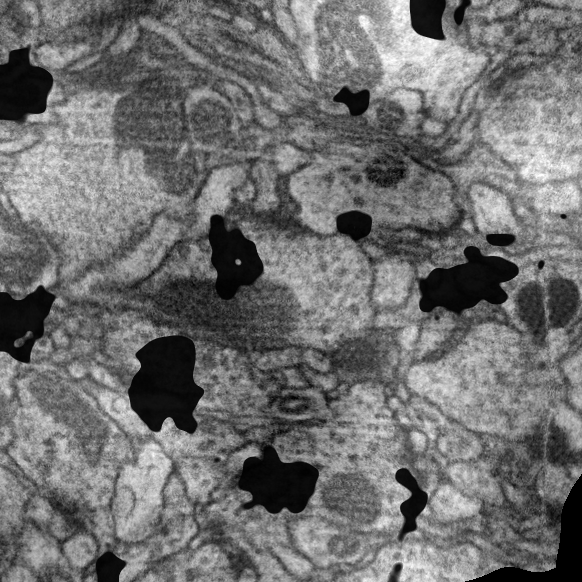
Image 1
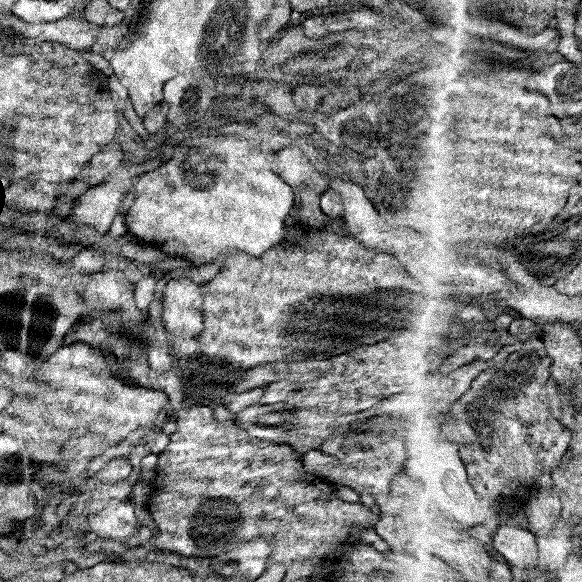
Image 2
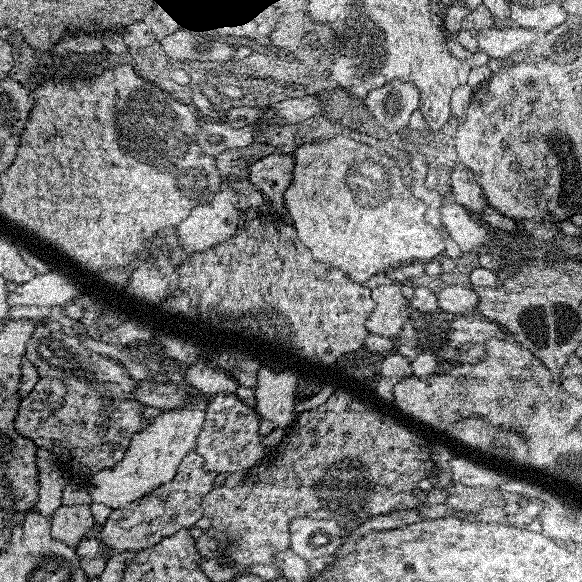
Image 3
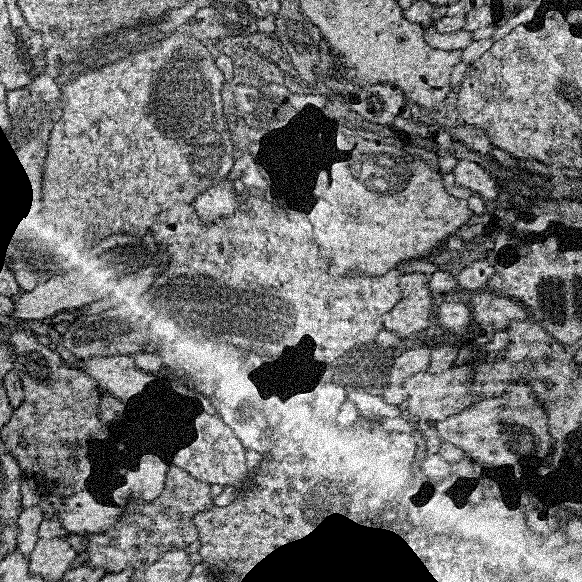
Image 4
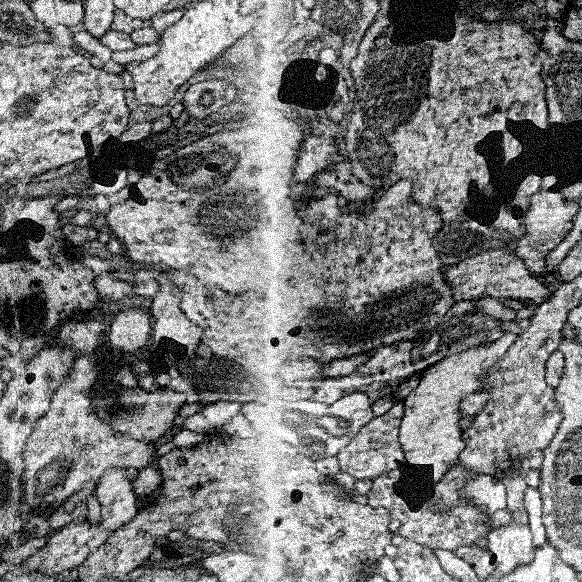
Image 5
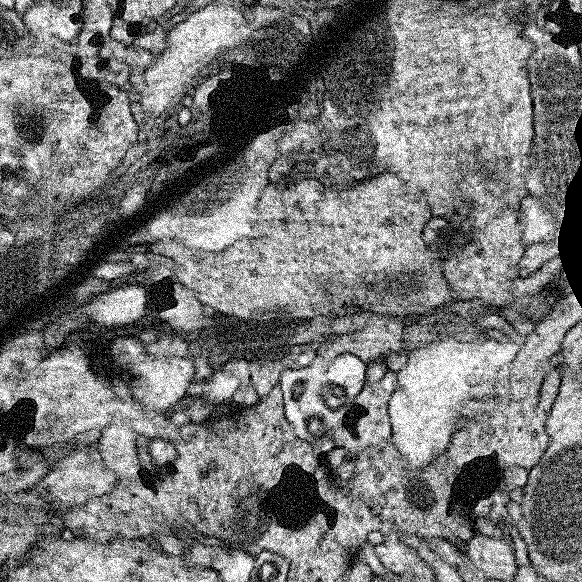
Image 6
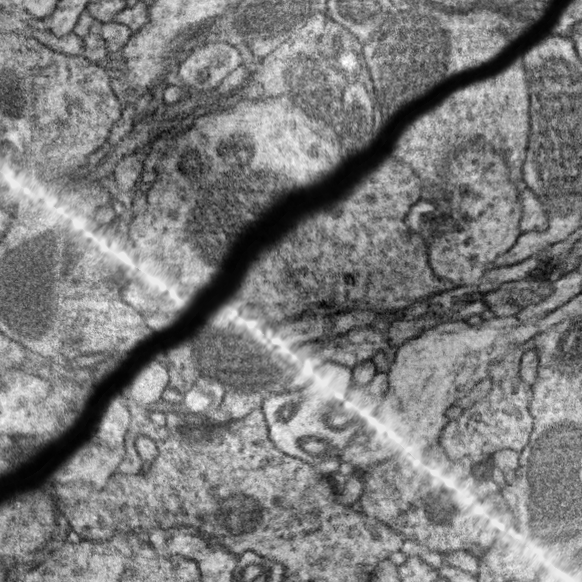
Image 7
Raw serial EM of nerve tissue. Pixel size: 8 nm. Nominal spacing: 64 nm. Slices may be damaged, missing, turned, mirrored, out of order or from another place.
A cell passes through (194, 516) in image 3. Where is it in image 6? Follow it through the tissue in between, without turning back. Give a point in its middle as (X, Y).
(425, 504)

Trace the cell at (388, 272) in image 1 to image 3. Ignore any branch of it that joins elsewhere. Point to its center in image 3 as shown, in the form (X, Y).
(390, 312)

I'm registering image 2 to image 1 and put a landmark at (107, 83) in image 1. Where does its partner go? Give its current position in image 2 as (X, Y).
(474, 72)

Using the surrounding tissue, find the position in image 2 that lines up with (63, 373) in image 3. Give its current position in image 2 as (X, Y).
(517, 391)

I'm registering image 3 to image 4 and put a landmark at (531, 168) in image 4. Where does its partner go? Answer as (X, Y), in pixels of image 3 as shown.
(510, 218)

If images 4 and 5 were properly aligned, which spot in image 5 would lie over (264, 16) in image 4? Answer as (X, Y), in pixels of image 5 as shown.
(306, 6)

